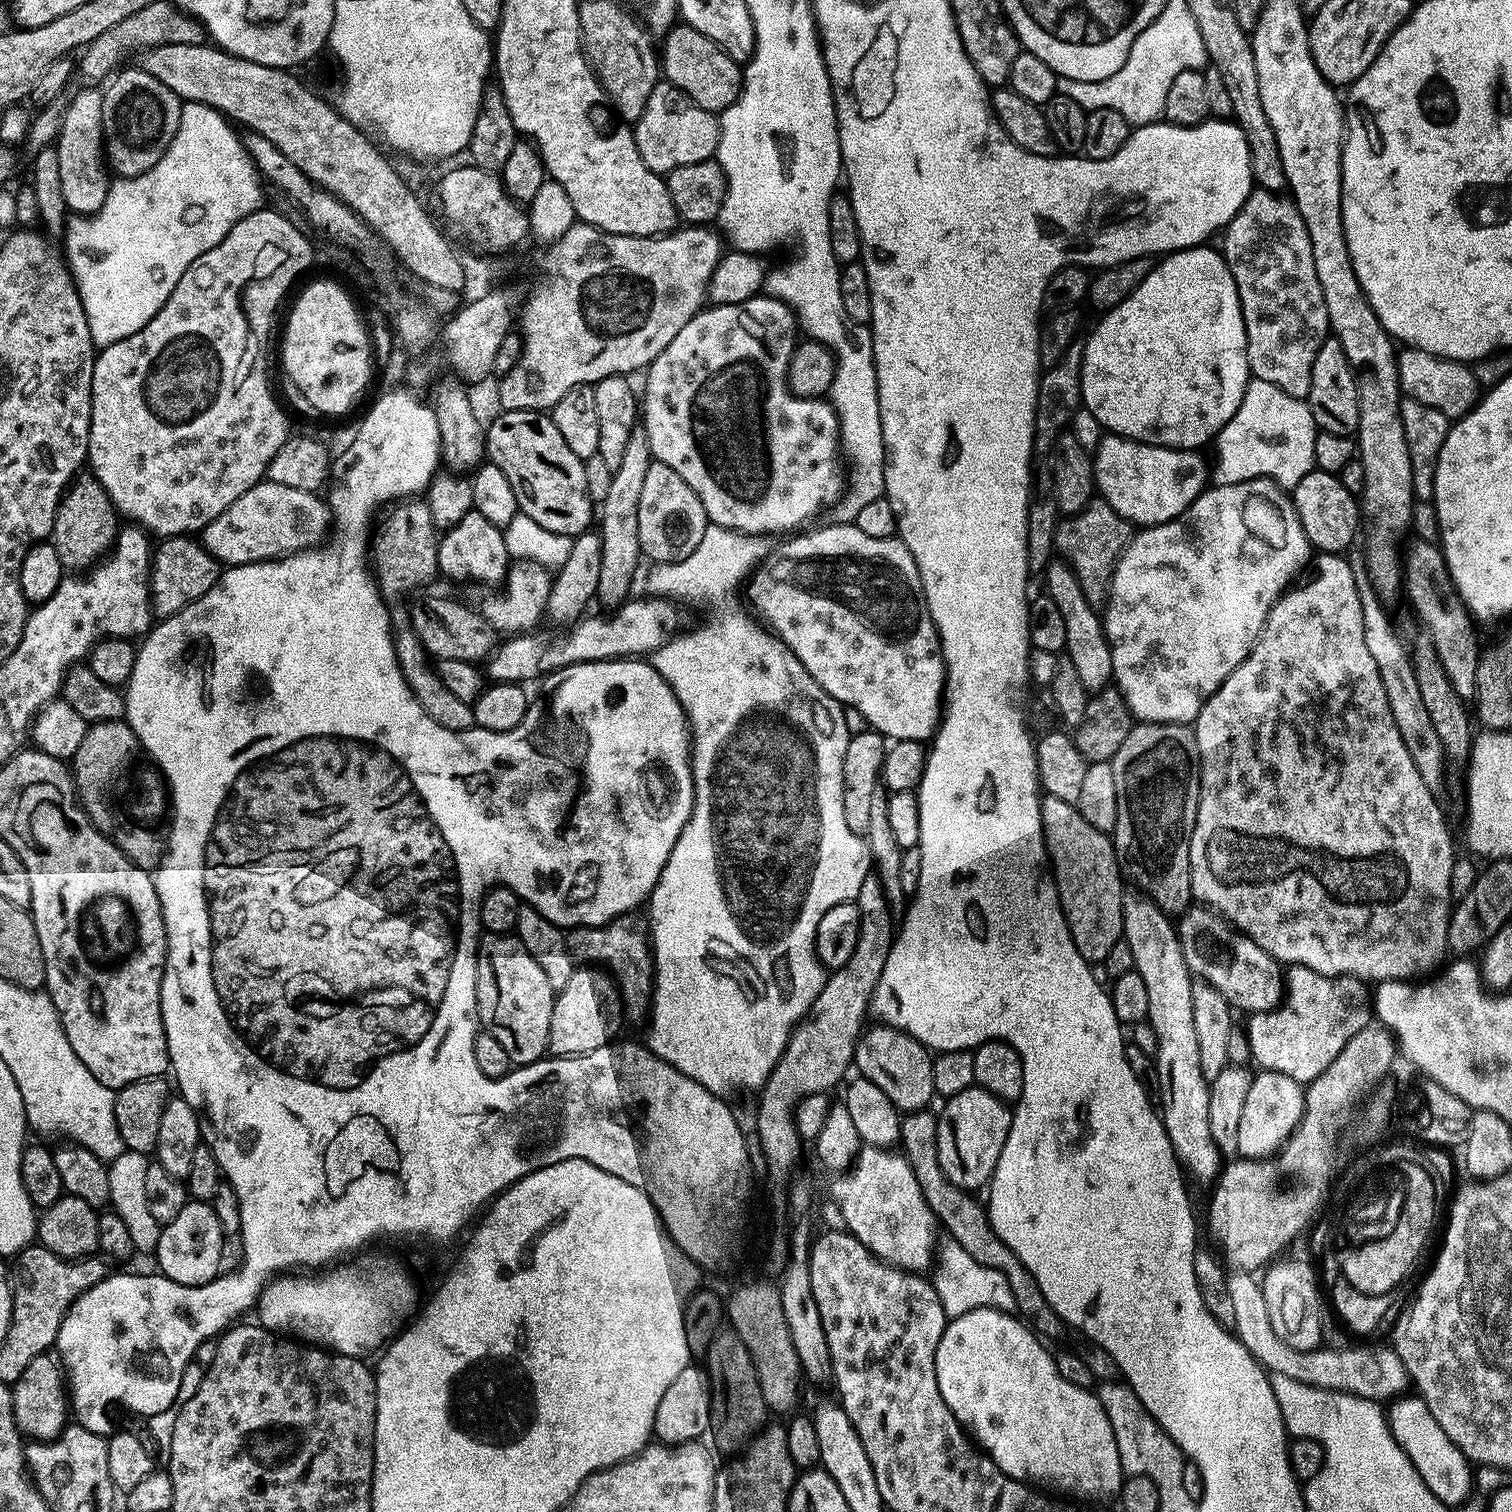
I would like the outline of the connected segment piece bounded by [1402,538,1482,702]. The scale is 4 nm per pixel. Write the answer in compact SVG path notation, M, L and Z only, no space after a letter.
M1419 538L1413 539L1413 541L1413 544L1410 545L1411 543L1409 543L1402 552L1404 562L1403 593L1406 596L1408 594L1408 600L1412 603L1417 618L1424 623L1423 635L1427 636L1428 641L1434 646L1434 650L1438 650L1442 670L1446 670L1454 690L1465 702L1471 701L1476 694L1476 675L1478 674L1478 666L1482 655L1482 647L1480 648L1479 642L1476 641L1475 626L1477 627L1477 625L1473 623L1472 613L1468 611L1468 607L1462 602L1462 598L1450 578L1450 570L1446 566L1446 558L1440 550L1440 545L1431 544Z

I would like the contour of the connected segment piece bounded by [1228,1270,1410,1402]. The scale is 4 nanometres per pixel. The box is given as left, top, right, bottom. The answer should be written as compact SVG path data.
M1233 1271L1228 1276L1230 1300L1234 1305L1234 1334L1250 1350L1253 1358L1271 1374L1286 1374L1294 1382L1306 1382L1306 1386L1349 1392L1358 1398L1377 1402L1391 1402L1407 1393L1410 1388L1408 1371L1395 1348L1384 1342L1360 1342L1344 1350L1326 1347L1312 1348L1309 1352L1294 1350L1270 1326L1270 1314L1266 1310L1266 1298L1261 1281L1253 1273Z

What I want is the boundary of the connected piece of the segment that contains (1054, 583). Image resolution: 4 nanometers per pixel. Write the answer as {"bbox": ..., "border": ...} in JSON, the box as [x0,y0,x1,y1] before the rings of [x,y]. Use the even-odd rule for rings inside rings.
{"bbox":[1042,559,1113,694],"border":[[[1053,559],[1051,564],[1043,571],[1042,580],[1046,587],[1046,595],[1054,598],[1058,611],[1062,613],[1062,619],[1066,622],[1066,656],[1072,661],[1074,670],[1078,670],[1078,678],[1082,678],[1082,686],[1088,688],[1089,693],[1100,694],[1107,684],[1113,683],[1112,679],[1112,651],[1108,645],[1108,636],[1104,633],[1104,622],[1101,613],[1086,602],[1086,594],[1082,594],[1082,586],[1074,574],[1070,565],[1065,564],[1063,559]]]}

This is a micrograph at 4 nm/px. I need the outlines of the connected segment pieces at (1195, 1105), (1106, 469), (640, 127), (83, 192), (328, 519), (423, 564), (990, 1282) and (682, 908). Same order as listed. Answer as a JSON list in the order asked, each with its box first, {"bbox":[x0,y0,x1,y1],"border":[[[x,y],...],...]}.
[{"bbox":[1122,894,1222,1185],"border":[[[1143,894],[1125,895],[1122,906],[1122,939],[1134,953],[1134,971],[1142,974],[1150,997],[1147,1023],[1158,1038],[1154,1072],[1160,1075],[1160,1096],[1164,1099],[1162,1119],[1176,1157],[1189,1177],[1200,1184],[1215,1185],[1222,1171],[1222,1157],[1210,1134],[1210,1082],[1202,1074],[1198,1054],[1198,1033],[1194,1030],[1194,977],[1182,958],[1177,925],[1169,913]]]},{"bbox":[1094,435,1210,526],"border":[[[1105,435],[1094,449],[1095,491],[1133,526],[1165,524],[1182,515],[1209,483],[1210,464],[1200,455],[1187,448],[1163,448],[1125,436]]]},{"bbox":[634,82,720,174],"border":[[[658,82],[646,102],[646,110],[634,121],[638,154],[650,170],[661,174],[673,172],[678,166],[690,162],[711,160],[720,141],[720,121],[717,113],[707,112],[682,90],[667,82]]]},{"bbox":[54,86,110,216],"border":[[[96,86],[81,87],[81,92],[69,99],[60,135],[54,141],[58,154],[58,174],[62,177],[62,198],[66,198],[68,212],[90,216],[106,202],[110,187],[110,168],[104,150],[102,126],[103,91]]]},{"bbox":[202,478,332,566],"border":[[[265,478],[202,529],[202,543],[224,566],[279,560],[281,556],[317,547],[329,535],[332,523],[332,510],[323,495],[294,490],[294,486],[281,486]]]},{"bbox":[370,498,476,732],"border":[[[408,498],[403,502],[387,509],[388,517],[375,529],[370,540],[370,560],[374,565],[374,575],[380,586],[380,594],[390,605],[392,614],[392,641],[398,658],[398,666],[410,686],[412,696],[446,730],[464,732],[476,723],[472,713],[472,705],[450,694],[446,686],[442,686],[442,680],[438,678],[433,661],[428,651],[422,646],[418,634],[412,629],[412,613],[407,603],[400,599],[407,592],[419,593],[432,579],[437,579],[440,567],[438,566],[438,531],[431,518],[430,506],[427,499]]]},{"bbox":[930,1238,1016,1318],"border":[[[950,1238],[939,1241],[934,1253],[934,1271],[930,1279],[936,1288],[938,1298],[942,1302],[945,1317],[951,1318],[970,1314],[970,1310],[993,1308],[999,1312],[1016,1312],[1014,1293],[1010,1290],[1010,1282],[998,1270],[990,1270],[990,1266],[982,1266],[982,1262],[974,1262],[958,1242]]]},{"bbox":[646,611,872,1096],"border":[[[747,611],[745,612],[724,612],[721,616],[714,617],[705,628],[696,628],[693,632],[681,631],[673,636],[668,643],[662,645],[657,652],[651,653],[650,656],[652,667],[656,668],[658,674],[662,674],[662,678],[672,687],[678,702],[684,707],[684,713],[688,715],[688,723],[692,730],[692,777],[696,783],[696,798],[695,806],[692,808],[692,817],[686,822],[686,826],[678,838],[678,842],[674,846],[674,850],[670,854],[670,858],[658,878],[658,882],[654,886],[652,895],[646,901],[649,928],[647,928],[647,931],[650,933],[650,947],[654,965],[652,1002],[650,1005],[650,1021],[652,1020],[652,1025],[648,1028],[646,1044],[658,1058],[662,1058],[667,1064],[672,1064],[682,1074],[694,1078],[694,1082],[706,1086],[706,1090],[710,1090],[716,1096],[729,1094],[728,1092],[734,1091],[735,1088],[753,1088],[753,1090],[763,1088],[766,1078],[774,1070],[774,1066],[786,1046],[792,1029],[808,1013],[814,998],[818,998],[826,979],[826,969],[816,956],[818,922],[822,922],[822,914],[826,914],[826,910],[830,910],[830,906],[838,906],[839,904],[855,901],[856,896],[862,890],[862,882],[869,876],[872,866],[872,855],[868,852],[867,839],[861,833],[850,830],[850,826],[846,826],[846,814],[842,814],[842,758],[846,758],[846,746],[849,738],[846,721],[843,718],[843,707],[830,694],[826,694],[822,690],[822,686],[818,686],[818,682],[814,682],[814,678],[810,678],[806,666],[802,666],[802,662],[798,662],[795,654],[777,636],[772,635],[767,627],[761,626]]]}]

